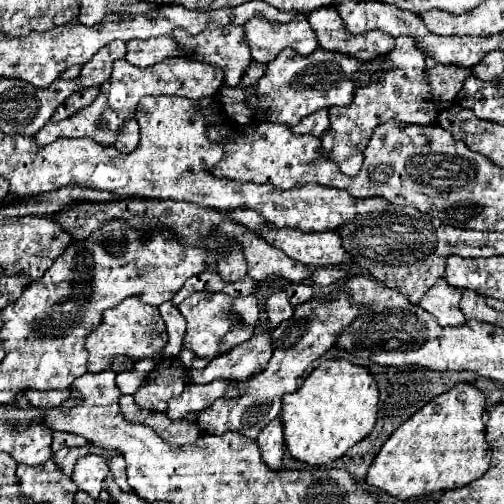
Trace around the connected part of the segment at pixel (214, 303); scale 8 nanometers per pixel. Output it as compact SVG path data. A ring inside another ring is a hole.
M196 292L190 298L186 298L178 306L178 310L188 322L184 348L190 348L198 358L208 358L208 360L212 360L220 354L220 342L236 320L246 326L258 326L258 318L260 318L260 308L258 308L256 296L234 298L224 292Z

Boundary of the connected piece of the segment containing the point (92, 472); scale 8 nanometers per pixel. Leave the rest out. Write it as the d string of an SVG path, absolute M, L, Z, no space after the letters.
M88 454L84 458L80 458L76 462L76 468L74 468L74 476L72 480L76 482L76 486L90 494L94 500L98 498L100 490L102 490L102 480L108 476L108 464L102 456L94 456L94 454Z

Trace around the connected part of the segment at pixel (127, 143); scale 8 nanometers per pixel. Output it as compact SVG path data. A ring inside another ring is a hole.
M126 120L124 126L120 128L120 134L118 134L118 140L116 140L114 148L120 150L120 152L132 152L138 146L138 138L140 138L138 122L136 120Z

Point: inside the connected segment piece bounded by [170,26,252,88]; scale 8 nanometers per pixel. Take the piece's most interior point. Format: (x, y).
(226, 47)

